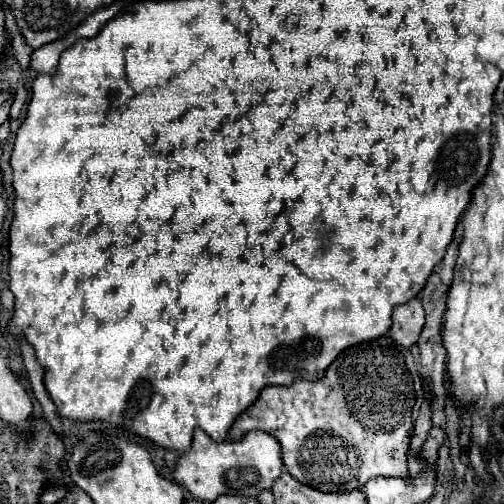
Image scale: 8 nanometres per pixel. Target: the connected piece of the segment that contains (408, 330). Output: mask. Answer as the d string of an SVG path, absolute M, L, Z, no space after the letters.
M415 297L409 303L397 305L393 311L393 327L391 327L391 339L403 347L409 349L417 343L419 333L425 325L425 313L421 301Z

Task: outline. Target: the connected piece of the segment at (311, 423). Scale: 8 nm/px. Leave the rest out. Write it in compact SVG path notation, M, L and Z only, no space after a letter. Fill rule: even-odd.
M385 335L345 349L337 357L337 361L329 365L325 377L319 381L297 379L289 387L283 385L265 387L259 399L235 419L229 437L237 441L245 437L249 429L267 431L281 443L285 469L297 481L317 491L345 493L345 491L362 489L365 481L369 481L371 477L401 477L401 479L407 477L407 447L410 442L409 432L413 427L411 421L413 405L415 405L415 389L413 389L413 379L405 367L405 357ZM369 423L373 423L371 435L367 435Z

